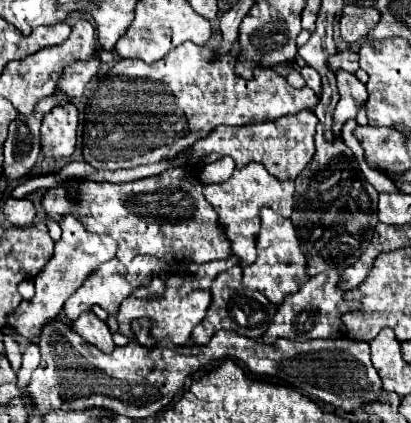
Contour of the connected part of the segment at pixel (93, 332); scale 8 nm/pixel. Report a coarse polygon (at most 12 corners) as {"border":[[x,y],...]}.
{"border":[[94,312],[80,314],[72,330],[104,354],[114,350],[108,326]]}

